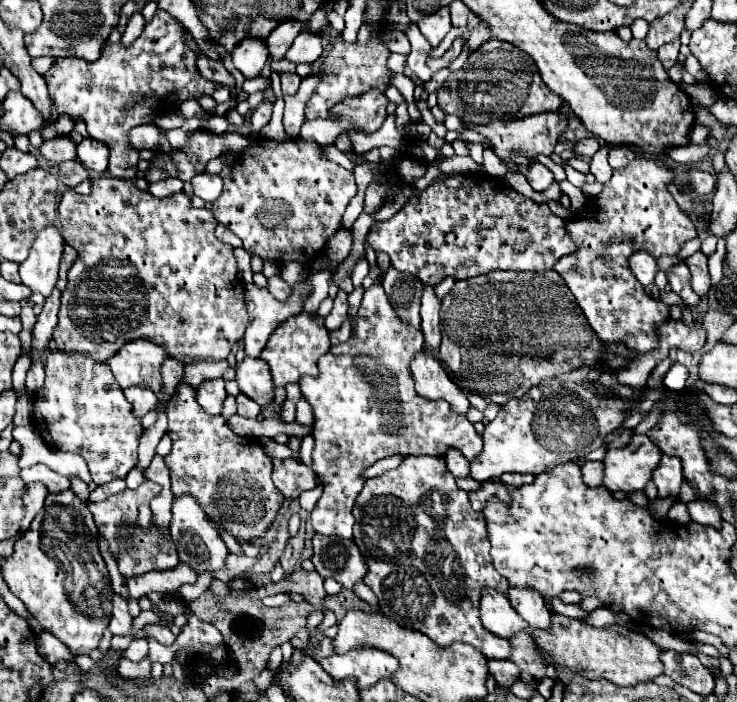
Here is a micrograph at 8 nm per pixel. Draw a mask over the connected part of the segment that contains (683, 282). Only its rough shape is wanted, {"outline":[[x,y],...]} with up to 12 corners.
{"outline":[[686,264],[672,268],[668,276],[672,292],[686,306],[700,302],[690,286]]}

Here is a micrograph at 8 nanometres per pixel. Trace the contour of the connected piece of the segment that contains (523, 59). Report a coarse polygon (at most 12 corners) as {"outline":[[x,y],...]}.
{"outline":[[490,40],[438,90],[464,122],[560,110],[534,60]]}

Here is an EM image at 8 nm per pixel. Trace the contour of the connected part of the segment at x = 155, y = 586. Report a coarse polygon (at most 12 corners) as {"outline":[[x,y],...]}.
{"outline":[[180,564],[128,580],[130,598],[150,592],[174,594],[194,584],[196,572]]}

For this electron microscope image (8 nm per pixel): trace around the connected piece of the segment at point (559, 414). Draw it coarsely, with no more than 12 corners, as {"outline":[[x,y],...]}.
{"outline":[[596,372],[504,404],[474,480],[540,474],[604,444],[626,414]]}

